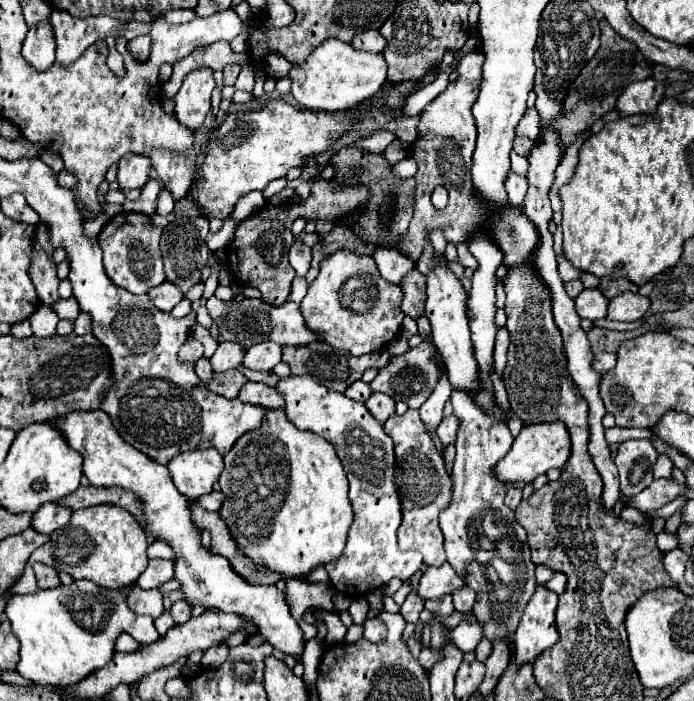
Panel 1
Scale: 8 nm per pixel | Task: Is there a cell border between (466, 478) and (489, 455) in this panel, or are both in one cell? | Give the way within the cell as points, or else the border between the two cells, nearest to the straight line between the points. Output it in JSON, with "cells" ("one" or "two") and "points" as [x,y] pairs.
{"cells":"one","points":[[480,468]]}

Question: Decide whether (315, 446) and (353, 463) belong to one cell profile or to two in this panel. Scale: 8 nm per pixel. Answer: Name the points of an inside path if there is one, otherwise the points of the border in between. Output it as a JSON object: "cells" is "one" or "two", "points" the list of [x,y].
{"cells":"two","points":[[285,407],[288,420],[296,428],[313,432],[325,438],[336,449],[349,482],[349,499],[353,510],[353,518]]}

